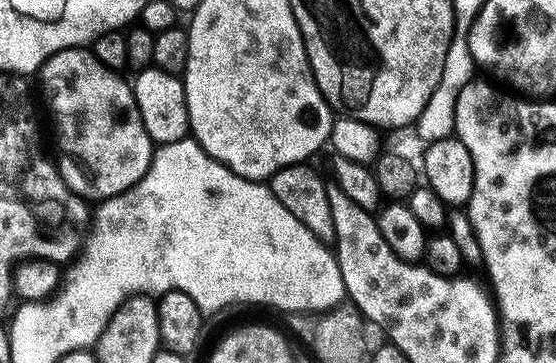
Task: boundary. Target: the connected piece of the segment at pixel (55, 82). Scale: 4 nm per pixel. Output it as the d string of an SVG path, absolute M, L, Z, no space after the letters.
M68 47L66 51L60 51L54 55L50 55L46 63L41 66L39 78L41 78L41 91L45 94L46 101L49 102L50 113L53 114L53 131L57 134L57 151L61 154L61 163L59 159L56 168L69 188L77 195L81 196L81 198L91 201L100 201L125 192L128 187L135 186L147 173L150 161L155 158L155 144L153 138L150 137L147 133L147 129L143 125L143 117L139 117L139 105L133 96L133 88L130 80L128 78L126 80L121 79L125 77L122 77L118 72L113 71L107 65L100 63L100 61L93 56L92 50L82 49L80 47Z

